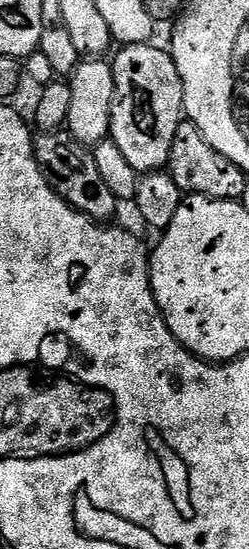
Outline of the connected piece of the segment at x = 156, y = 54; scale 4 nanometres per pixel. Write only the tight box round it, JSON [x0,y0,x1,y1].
[110,43,184,174]

